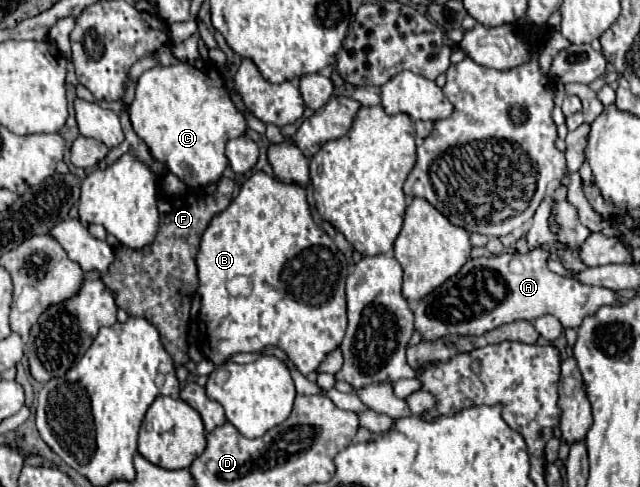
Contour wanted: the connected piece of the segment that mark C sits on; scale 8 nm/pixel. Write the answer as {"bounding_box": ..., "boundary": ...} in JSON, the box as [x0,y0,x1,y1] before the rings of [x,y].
{"bounding_box":[129,62,247,186],"boundary":[[[177,62],[143,72],[129,106],[129,118],[153,158],[191,186],[207,186],[223,174],[229,164],[225,156],[227,140],[241,136],[247,128],[243,114],[229,98],[219,70],[211,68],[209,76],[201,62]]]}

